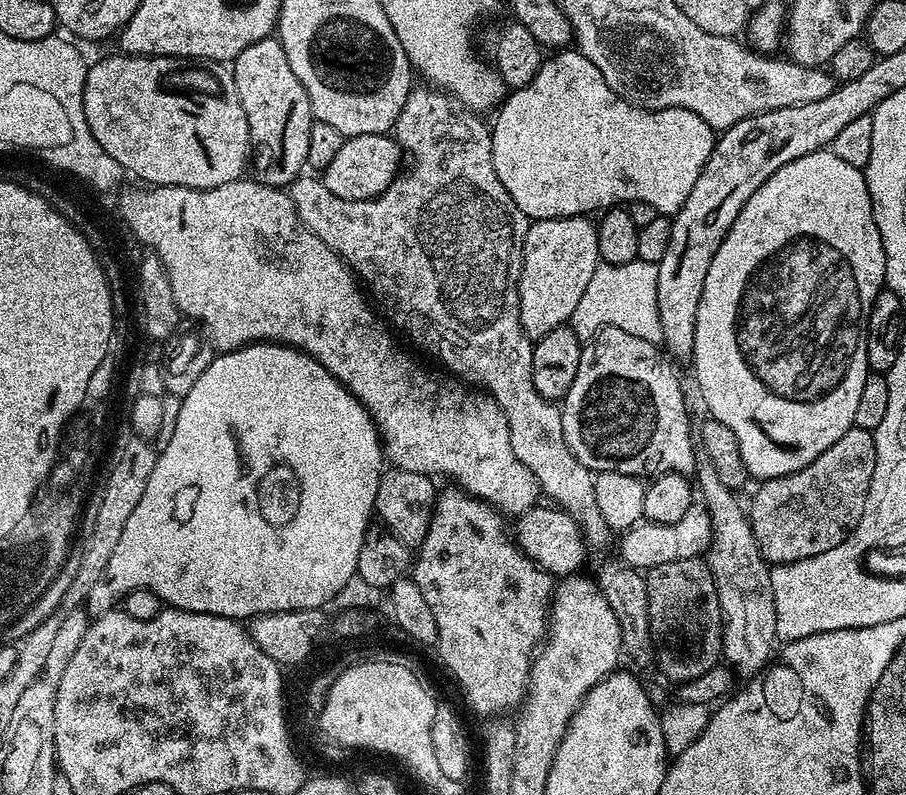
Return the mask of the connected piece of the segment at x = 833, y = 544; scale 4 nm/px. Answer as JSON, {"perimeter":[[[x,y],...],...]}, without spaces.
{"perimeter":[[[854,426],[802,470],[763,481],[746,511],[760,553],[769,565],[798,562],[841,547],[862,518],[870,482],[876,477],[875,465],[873,433]]]}

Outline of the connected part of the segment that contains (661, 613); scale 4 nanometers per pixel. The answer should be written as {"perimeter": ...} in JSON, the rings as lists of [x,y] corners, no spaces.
{"perimeter":[[[703,559],[683,560],[682,562],[666,562],[657,568],[647,569],[646,572],[646,590],[648,591],[648,621],[652,623],[653,633],[664,643],[664,653],[660,656],[660,668],[664,671],[664,676],[668,680],[676,680],[677,685],[686,684],[690,680],[697,680],[706,670],[717,667],[721,663],[722,653],[724,651],[724,619],[722,610],[718,602],[718,590],[714,586],[714,578],[710,574],[707,563]]]}

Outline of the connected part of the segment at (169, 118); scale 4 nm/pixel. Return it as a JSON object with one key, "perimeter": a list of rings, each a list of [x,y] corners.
{"perimeter":[[[115,54],[100,60],[89,67],[84,87],[84,109],[86,122],[90,126],[90,134],[98,138],[98,146],[118,162],[125,173],[137,176],[137,181],[148,186],[167,186],[170,188],[213,188],[226,182],[234,182],[245,175],[244,167],[250,156],[250,141],[248,139],[248,123],[246,110],[242,110],[242,102],[238,98],[238,90],[234,86],[231,71],[224,66],[201,66],[196,62],[181,62],[175,56],[130,56]]]}

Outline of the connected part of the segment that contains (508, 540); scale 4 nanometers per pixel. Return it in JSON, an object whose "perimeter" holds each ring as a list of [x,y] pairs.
{"perimeter":[[[455,486],[441,487],[439,489],[436,505],[432,507],[432,521],[430,530],[426,530],[426,538],[420,544],[414,556],[414,563],[410,568],[410,579],[422,590],[422,595],[426,598],[426,603],[430,605],[430,611],[434,613],[434,622],[438,625],[438,638],[436,639],[435,651],[440,651],[440,660],[448,667],[448,672],[460,683],[460,688],[464,691],[464,700],[483,718],[496,718],[501,714],[508,714],[511,710],[519,709],[524,703],[524,697],[528,694],[528,675],[532,669],[532,658],[534,653],[544,643],[545,635],[548,631],[548,618],[550,615],[550,605],[554,595],[554,580],[543,568],[539,568],[524,551],[516,544],[515,539],[504,529],[505,517],[497,512],[492,505],[480,500],[476,496],[471,496],[462,488]]]}

